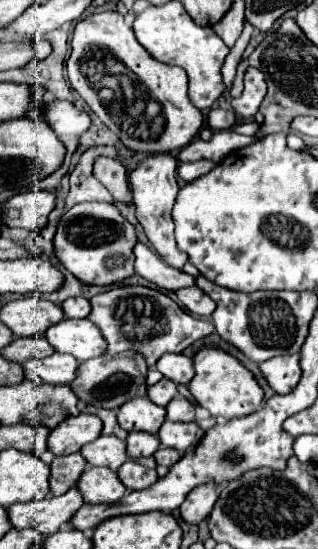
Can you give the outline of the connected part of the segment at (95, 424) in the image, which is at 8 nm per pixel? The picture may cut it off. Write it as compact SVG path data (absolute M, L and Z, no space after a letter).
M80 413L68 417L48 437L48 449L54 455L70 455L80 451L84 445L98 439L102 433L102 421L96 415Z

